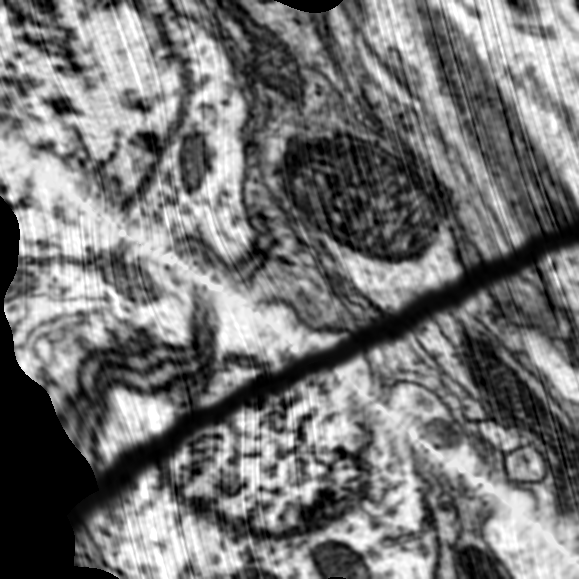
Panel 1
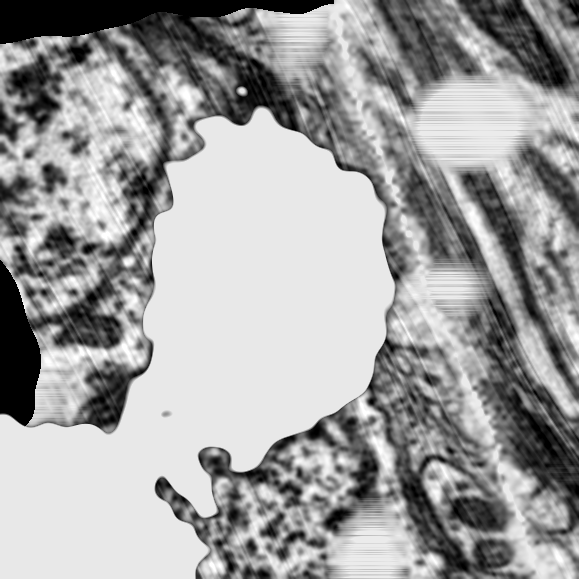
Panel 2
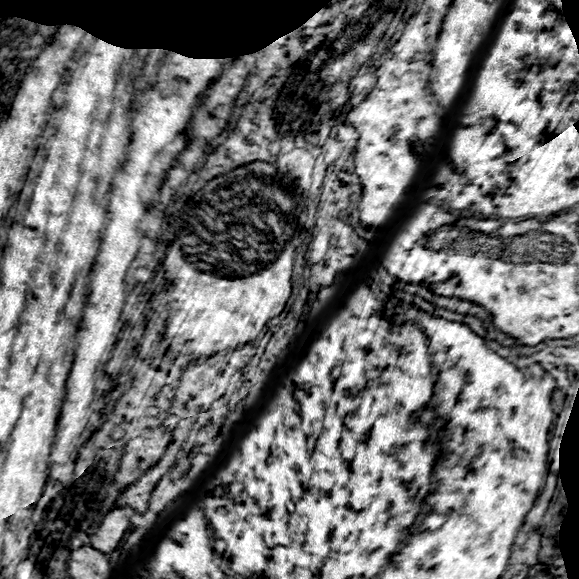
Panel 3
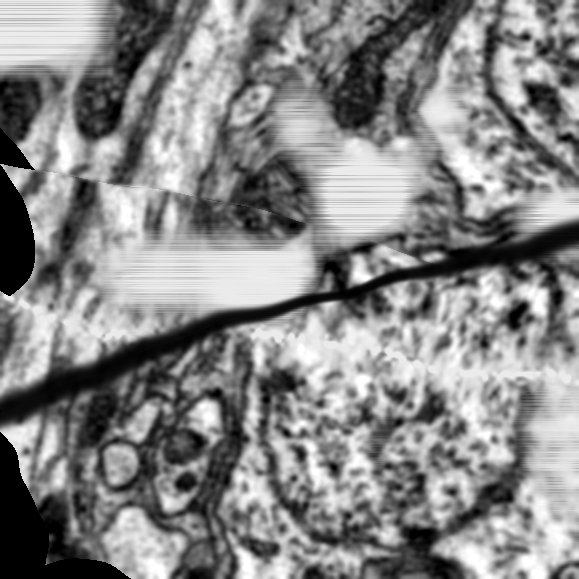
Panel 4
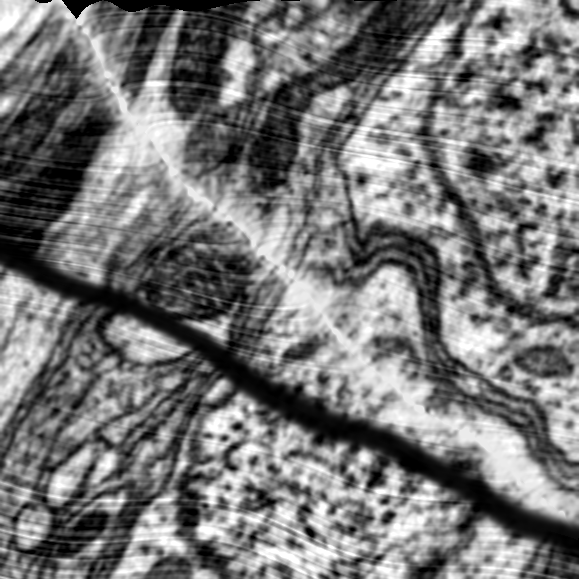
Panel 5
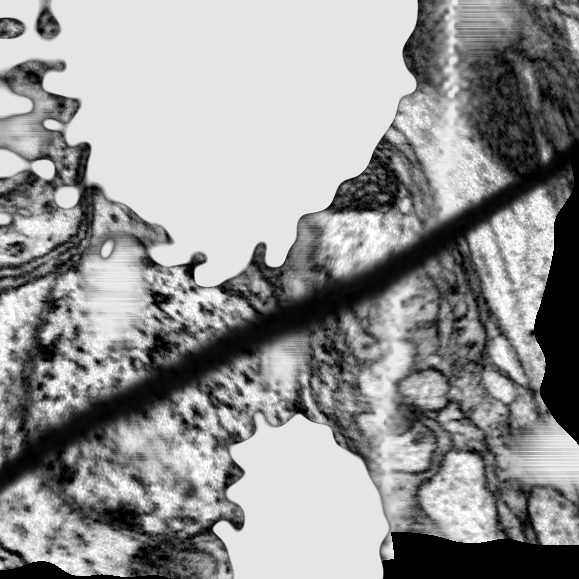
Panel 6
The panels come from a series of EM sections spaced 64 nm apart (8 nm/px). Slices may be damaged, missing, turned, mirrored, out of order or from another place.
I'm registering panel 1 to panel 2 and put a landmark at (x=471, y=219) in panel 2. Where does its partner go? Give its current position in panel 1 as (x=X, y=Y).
(x=494, y=236)

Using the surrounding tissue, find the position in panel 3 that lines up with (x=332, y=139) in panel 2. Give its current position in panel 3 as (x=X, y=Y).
(x=247, y=131)

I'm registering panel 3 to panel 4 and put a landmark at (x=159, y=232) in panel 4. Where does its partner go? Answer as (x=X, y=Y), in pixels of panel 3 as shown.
(x=110, y=239)

